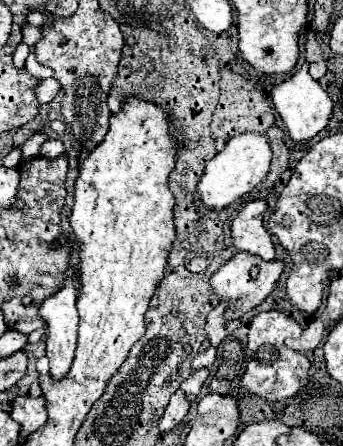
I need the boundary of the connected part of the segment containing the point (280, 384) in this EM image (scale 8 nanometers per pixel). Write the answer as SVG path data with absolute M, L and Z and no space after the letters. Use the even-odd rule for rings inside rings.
M268 310L268 312L260 312L258 316L254 316L250 322L248 346L246 346L248 366L240 380L240 386L266 402L278 402L278 400L296 396L298 390L304 388L308 382L310 362L304 354L288 350L284 340L296 338L300 334L302 334L300 324L292 316L286 316L278 310Z

